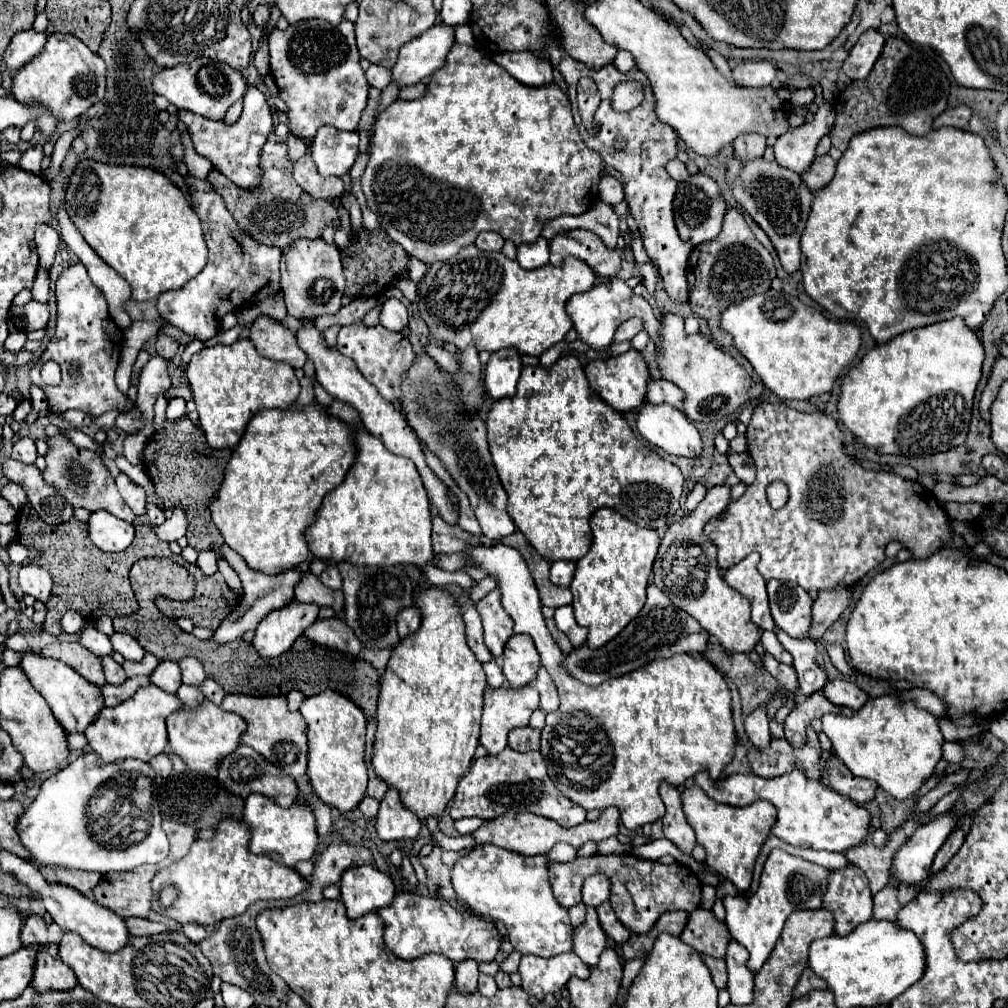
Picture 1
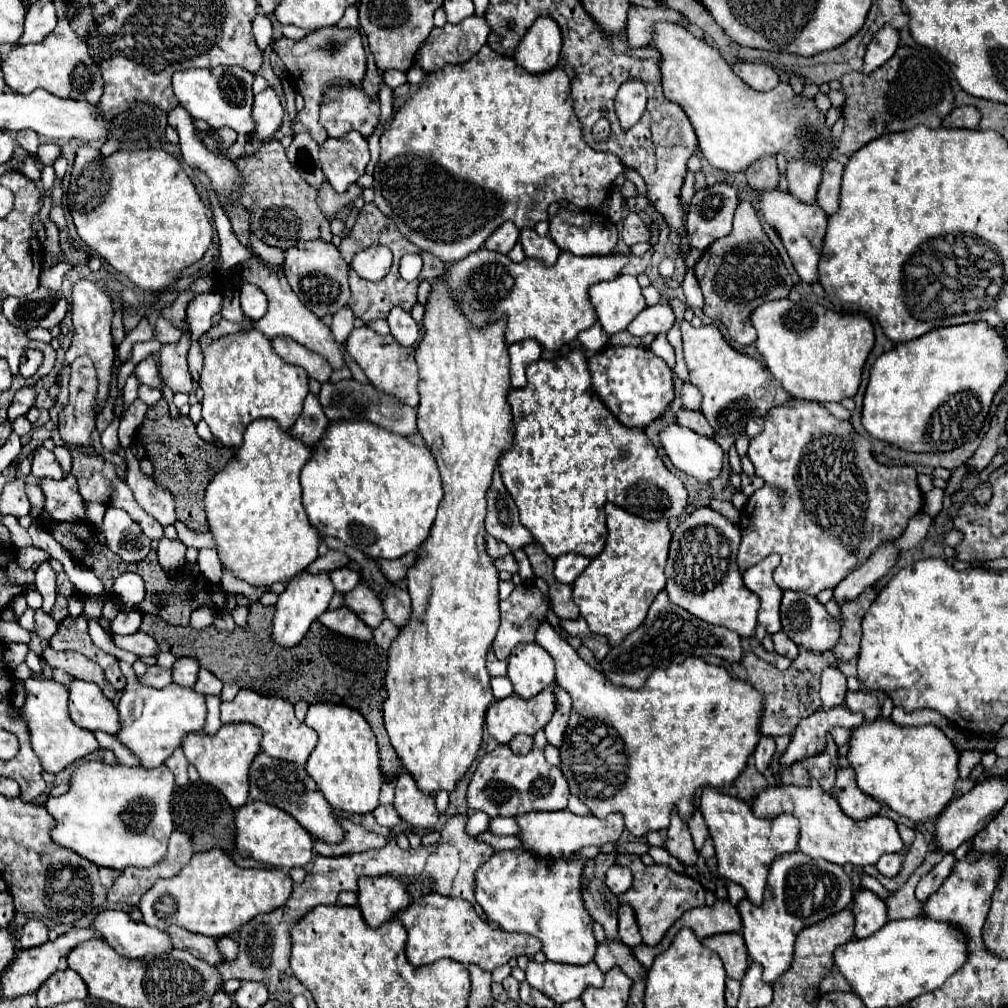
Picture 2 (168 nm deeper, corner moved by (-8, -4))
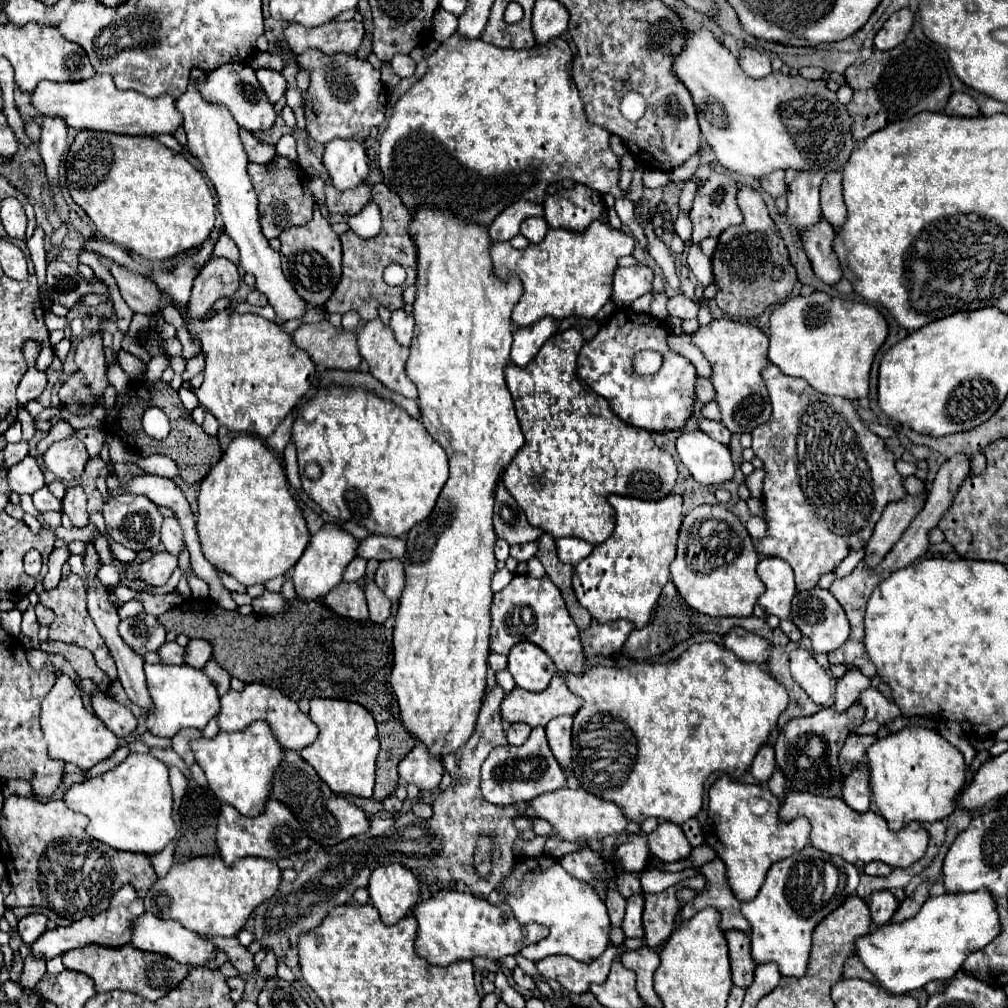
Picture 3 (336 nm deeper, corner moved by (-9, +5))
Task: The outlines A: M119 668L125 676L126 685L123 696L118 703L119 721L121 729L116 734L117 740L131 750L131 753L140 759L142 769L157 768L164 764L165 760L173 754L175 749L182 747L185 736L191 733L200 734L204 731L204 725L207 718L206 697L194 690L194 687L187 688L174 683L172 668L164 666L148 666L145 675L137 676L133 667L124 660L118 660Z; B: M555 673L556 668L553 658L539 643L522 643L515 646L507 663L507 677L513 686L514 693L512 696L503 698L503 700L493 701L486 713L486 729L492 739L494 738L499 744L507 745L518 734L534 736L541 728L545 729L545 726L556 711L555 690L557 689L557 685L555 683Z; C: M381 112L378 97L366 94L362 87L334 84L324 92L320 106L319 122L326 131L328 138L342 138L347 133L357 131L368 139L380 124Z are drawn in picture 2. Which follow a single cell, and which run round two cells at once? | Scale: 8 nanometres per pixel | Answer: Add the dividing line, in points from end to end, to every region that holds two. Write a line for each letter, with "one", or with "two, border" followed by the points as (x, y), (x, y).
A: two, border (140, 678), (144, 684), (153, 687), (163, 687), (171, 682), (173, 683)
B: two, border (554, 683), (545, 686), (534, 696), (528, 698), (514, 694)
C: one

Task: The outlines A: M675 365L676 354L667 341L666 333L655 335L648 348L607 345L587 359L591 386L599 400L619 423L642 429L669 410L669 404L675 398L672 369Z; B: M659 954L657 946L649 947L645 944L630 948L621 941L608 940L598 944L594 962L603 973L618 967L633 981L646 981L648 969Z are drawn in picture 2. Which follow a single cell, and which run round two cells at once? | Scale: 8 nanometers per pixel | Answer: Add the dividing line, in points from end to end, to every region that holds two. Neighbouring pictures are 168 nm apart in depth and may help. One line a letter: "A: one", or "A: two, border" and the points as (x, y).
A: two, border (648, 348), (660, 357), (671, 369)
B: two, border (632, 949), (632, 954), (648, 968)

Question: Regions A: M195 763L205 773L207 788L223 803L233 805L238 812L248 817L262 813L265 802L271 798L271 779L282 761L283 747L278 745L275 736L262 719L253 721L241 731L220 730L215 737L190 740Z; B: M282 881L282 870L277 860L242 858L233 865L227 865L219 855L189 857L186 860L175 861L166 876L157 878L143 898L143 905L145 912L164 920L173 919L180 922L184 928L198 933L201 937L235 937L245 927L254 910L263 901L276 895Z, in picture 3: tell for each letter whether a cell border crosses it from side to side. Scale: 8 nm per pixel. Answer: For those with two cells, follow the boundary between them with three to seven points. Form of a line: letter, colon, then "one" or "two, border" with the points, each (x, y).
A: one
B: one

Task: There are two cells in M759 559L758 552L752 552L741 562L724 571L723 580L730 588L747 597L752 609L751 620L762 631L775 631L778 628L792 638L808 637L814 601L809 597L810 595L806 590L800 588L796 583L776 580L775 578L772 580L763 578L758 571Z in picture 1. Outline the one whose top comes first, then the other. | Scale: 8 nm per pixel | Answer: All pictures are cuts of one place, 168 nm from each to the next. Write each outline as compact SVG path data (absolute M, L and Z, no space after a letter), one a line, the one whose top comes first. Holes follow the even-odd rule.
M752 552L741 562L723 572L725 583L747 597L751 605L751 620L762 631L775 631L776 624L770 611L768 595L766 591L766 579L759 574L758 562L760 555Z
M766 580L770 611L776 627L792 638L808 637L814 601L796 583Z

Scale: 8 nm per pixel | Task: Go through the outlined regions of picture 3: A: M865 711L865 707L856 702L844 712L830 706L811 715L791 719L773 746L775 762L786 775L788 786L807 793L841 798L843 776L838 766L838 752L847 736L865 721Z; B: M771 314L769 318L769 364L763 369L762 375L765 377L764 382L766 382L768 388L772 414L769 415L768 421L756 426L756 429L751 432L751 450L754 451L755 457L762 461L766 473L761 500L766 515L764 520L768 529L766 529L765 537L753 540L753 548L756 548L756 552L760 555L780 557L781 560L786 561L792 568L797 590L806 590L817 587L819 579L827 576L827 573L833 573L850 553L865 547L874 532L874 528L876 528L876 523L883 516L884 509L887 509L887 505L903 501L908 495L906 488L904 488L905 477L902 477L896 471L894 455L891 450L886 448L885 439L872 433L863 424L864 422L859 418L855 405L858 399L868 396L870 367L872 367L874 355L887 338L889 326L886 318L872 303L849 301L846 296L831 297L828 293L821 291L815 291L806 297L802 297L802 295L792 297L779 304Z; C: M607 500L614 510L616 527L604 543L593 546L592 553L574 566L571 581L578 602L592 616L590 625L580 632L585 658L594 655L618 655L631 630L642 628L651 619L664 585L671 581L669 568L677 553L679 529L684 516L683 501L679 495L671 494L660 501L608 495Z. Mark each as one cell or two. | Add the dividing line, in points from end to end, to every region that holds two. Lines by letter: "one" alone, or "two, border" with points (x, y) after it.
A: one
B: two, border (769, 364), (775, 364), (788, 375), (800, 377), (824, 394), (844, 396), (854, 404)
C: two, border (592, 618), (600, 623), (625, 618), (634, 628)

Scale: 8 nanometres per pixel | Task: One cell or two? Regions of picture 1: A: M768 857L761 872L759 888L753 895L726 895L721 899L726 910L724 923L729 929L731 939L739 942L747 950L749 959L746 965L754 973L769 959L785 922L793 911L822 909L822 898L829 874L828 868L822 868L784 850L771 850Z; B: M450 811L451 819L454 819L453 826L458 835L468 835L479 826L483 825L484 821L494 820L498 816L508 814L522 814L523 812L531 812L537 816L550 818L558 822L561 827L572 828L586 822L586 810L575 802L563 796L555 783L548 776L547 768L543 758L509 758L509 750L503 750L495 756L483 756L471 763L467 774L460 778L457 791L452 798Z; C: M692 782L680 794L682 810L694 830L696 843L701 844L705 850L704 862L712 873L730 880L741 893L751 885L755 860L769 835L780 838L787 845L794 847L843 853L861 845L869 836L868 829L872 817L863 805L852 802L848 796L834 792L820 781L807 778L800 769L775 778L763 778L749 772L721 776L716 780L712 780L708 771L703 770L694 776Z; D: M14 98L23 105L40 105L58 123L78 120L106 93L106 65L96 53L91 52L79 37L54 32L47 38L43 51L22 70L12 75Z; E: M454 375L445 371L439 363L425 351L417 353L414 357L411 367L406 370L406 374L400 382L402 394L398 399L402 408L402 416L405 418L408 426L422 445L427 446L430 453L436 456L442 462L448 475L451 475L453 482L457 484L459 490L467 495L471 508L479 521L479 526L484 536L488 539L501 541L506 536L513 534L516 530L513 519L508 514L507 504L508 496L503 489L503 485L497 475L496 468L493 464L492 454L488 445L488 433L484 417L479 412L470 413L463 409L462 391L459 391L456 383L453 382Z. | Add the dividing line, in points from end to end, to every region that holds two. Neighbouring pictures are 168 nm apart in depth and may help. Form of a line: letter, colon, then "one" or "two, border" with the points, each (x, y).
A: one
B: two, border (454, 820), (466, 816), (480, 817), (484, 820)
C: two, border (693, 783), (722, 803), (743, 806), (757, 799), (765, 799), (775, 809), (770, 834)
D: one
E: one

